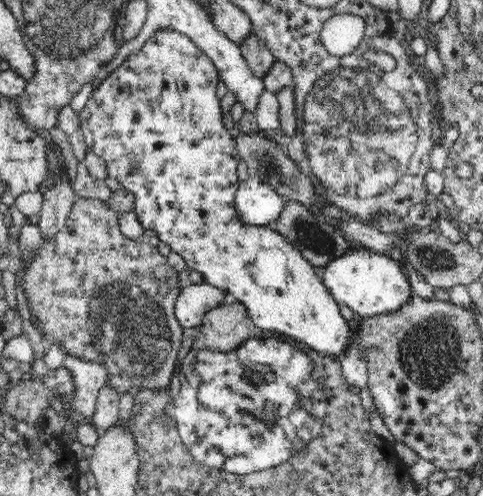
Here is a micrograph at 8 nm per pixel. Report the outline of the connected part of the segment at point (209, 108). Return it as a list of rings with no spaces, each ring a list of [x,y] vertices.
[[[174,30],[160,31],[158,34],[151,36],[151,39],[147,40],[139,52],[127,56],[113,72],[106,76],[101,84],[92,90],[84,108],[78,114],[88,150],[105,160],[108,177],[118,180],[123,189],[134,195],[134,212],[143,227],[157,231],[157,240],[166,242],[171,247],[171,252],[181,255],[190,270],[193,269],[201,273],[204,282],[223,289],[227,292],[230,300],[243,303],[247,309],[247,314],[258,328],[287,335],[323,356],[340,360],[343,352],[352,344],[351,336],[354,333],[354,327],[351,327],[351,322],[339,313],[338,302],[335,301],[331,291],[323,284],[321,278],[315,274],[315,268],[307,260],[304,260],[301,252],[279,232],[272,230],[270,227],[249,227],[249,225],[243,224],[243,221],[239,221],[239,216],[236,216],[235,194],[240,184],[237,177],[237,164],[239,164],[240,156],[236,147],[236,140],[231,137],[229,129],[223,123],[223,113],[221,112],[221,105],[219,105],[220,99],[217,97],[219,81],[220,78],[212,60],[187,36],[178,34]]]

